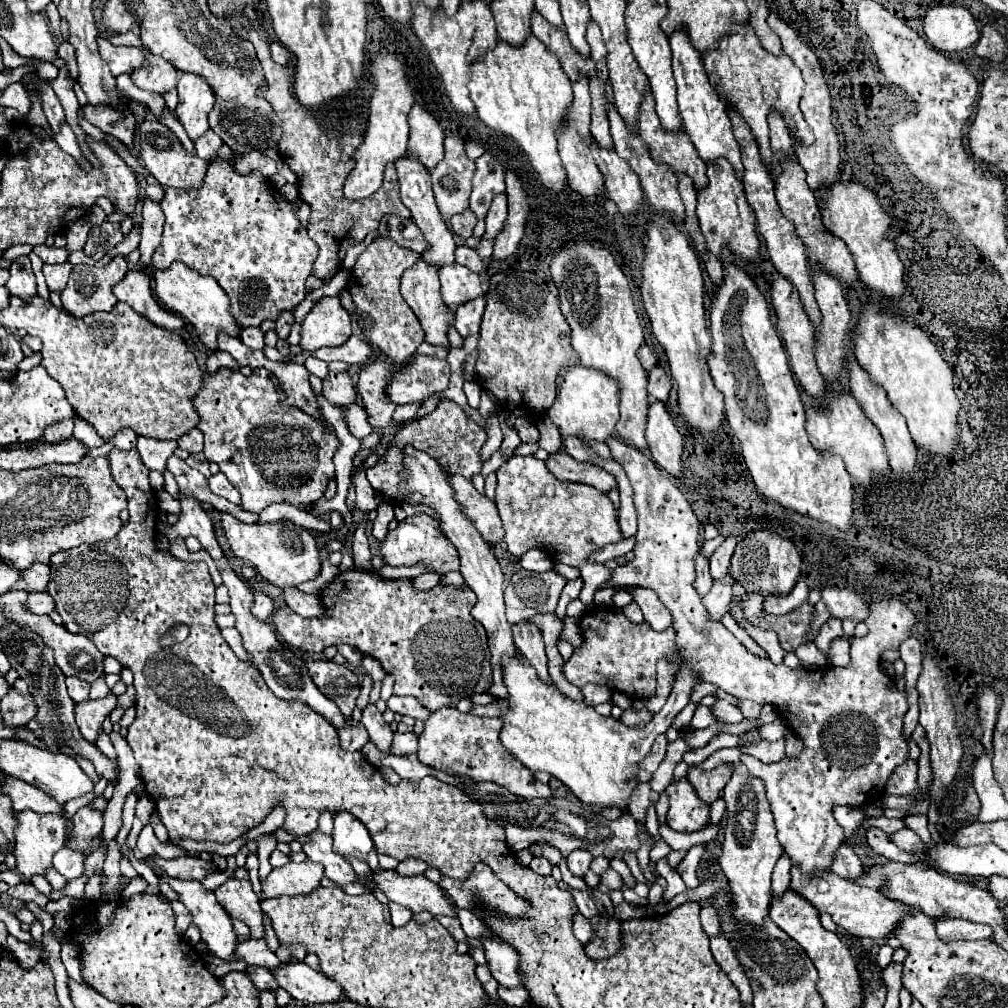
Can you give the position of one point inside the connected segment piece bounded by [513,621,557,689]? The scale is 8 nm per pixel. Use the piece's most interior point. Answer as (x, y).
(528, 640)

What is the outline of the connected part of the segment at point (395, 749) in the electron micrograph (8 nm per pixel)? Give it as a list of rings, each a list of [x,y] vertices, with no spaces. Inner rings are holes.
[[[395,733],[391,741],[393,755],[409,755],[417,753],[417,735],[415,733]]]

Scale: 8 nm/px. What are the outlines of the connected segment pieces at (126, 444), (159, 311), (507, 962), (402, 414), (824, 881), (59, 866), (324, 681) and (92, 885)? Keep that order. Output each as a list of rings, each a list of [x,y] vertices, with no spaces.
[[[121,429],[117,435],[107,439],[105,443],[111,443],[113,447],[119,447],[119,449],[131,449],[137,443],[137,433],[133,429]]]
[[[131,269],[127,275],[117,283],[115,297],[119,301],[125,301],[135,313],[147,317],[153,325],[167,329],[167,331],[183,331],[185,321],[161,307],[151,293],[151,277],[141,269]]]
[[[481,937],[489,961],[489,971],[491,975],[499,981],[503,987],[525,987],[525,973],[521,973],[521,963],[519,963],[519,953],[509,947],[503,941],[497,939],[485,939]]]
[[[411,403],[411,405],[399,405],[399,407],[395,409],[393,417],[395,417],[397,421],[401,421],[401,419],[413,419],[413,417],[415,417],[415,415],[419,413],[421,405],[423,405],[423,403]]]
[[[797,867],[791,869],[789,889],[807,899],[819,913],[829,913],[837,925],[849,925],[849,933],[857,933],[863,939],[883,939],[895,929],[897,921],[907,913],[903,905],[893,903],[883,897],[879,891],[861,887],[857,883],[849,883],[849,879],[841,879],[837,875],[823,875],[821,879],[805,879]]]
[[[63,847],[61,851],[57,851],[57,855],[53,855],[53,867],[65,877],[65,879],[75,879],[83,873],[83,853],[75,853],[69,851],[67,847]]]
[[[311,661],[307,663],[309,675],[317,689],[341,707],[345,717],[351,717],[355,699],[359,695],[359,675],[345,665],[333,661]]]
[[[95,875],[89,879],[89,883],[85,885],[85,897],[89,901],[97,901],[101,899],[101,887],[99,887],[99,881],[101,881],[101,875]]]

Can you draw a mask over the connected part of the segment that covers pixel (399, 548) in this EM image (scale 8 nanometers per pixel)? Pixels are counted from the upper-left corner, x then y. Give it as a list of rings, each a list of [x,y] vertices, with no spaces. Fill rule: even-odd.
[[[415,513],[397,523],[393,531],[387,533],[383,541],[379,541],[379,555],[391,567],[415,567],[423,563],[429,571],[437,575],[445,575],[449,571],[459,571],[459,555],[453,543],[441,531],[441,523],[425,513]]]

